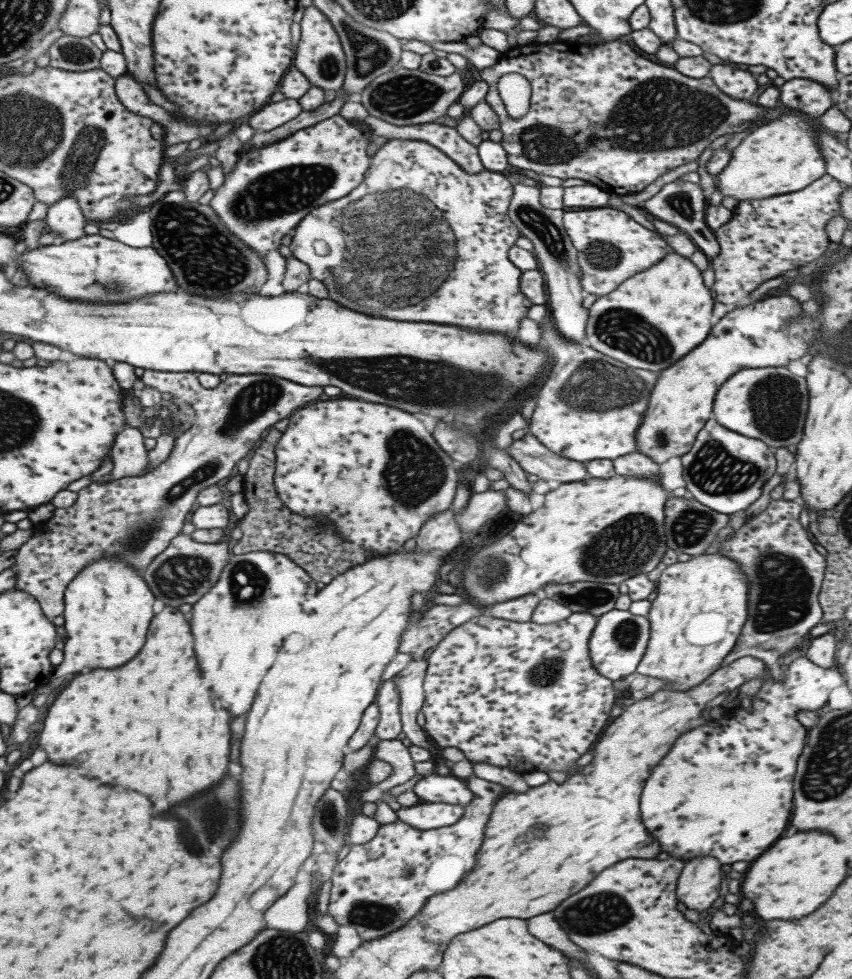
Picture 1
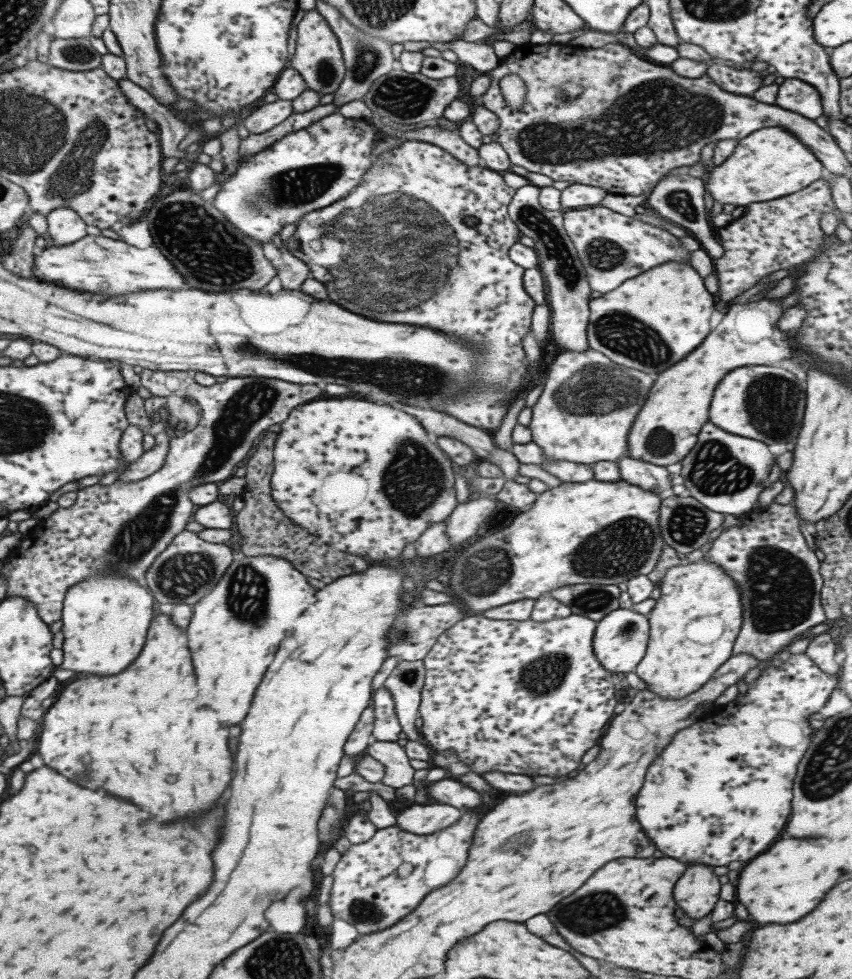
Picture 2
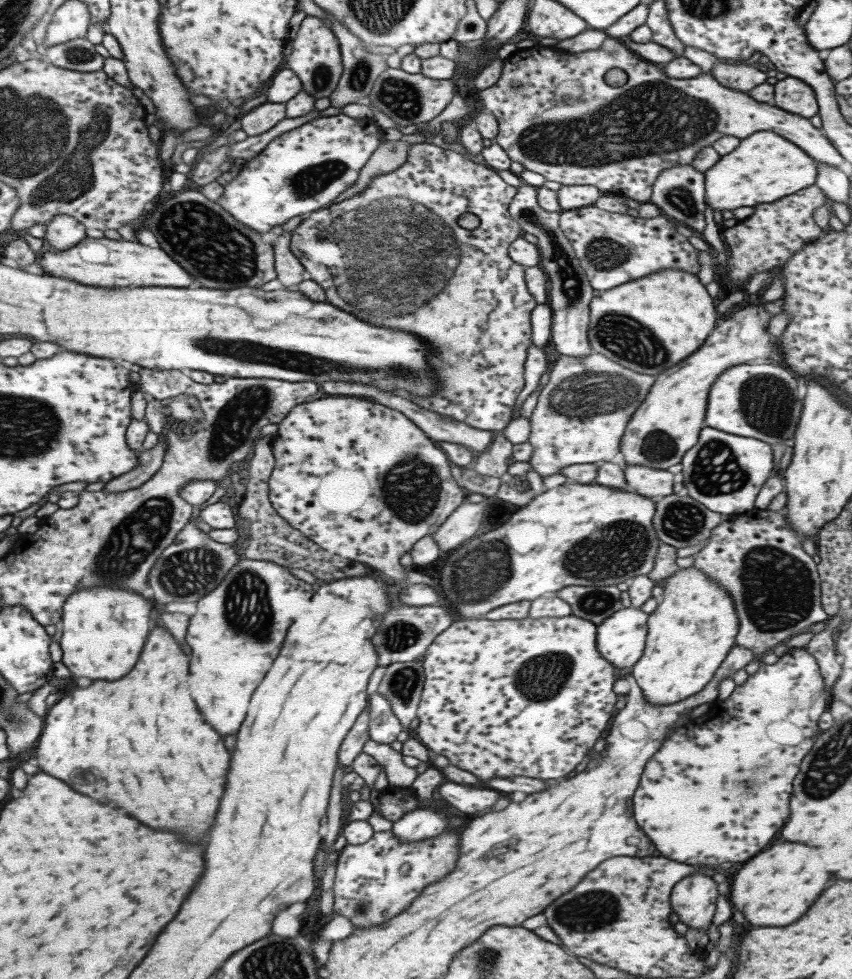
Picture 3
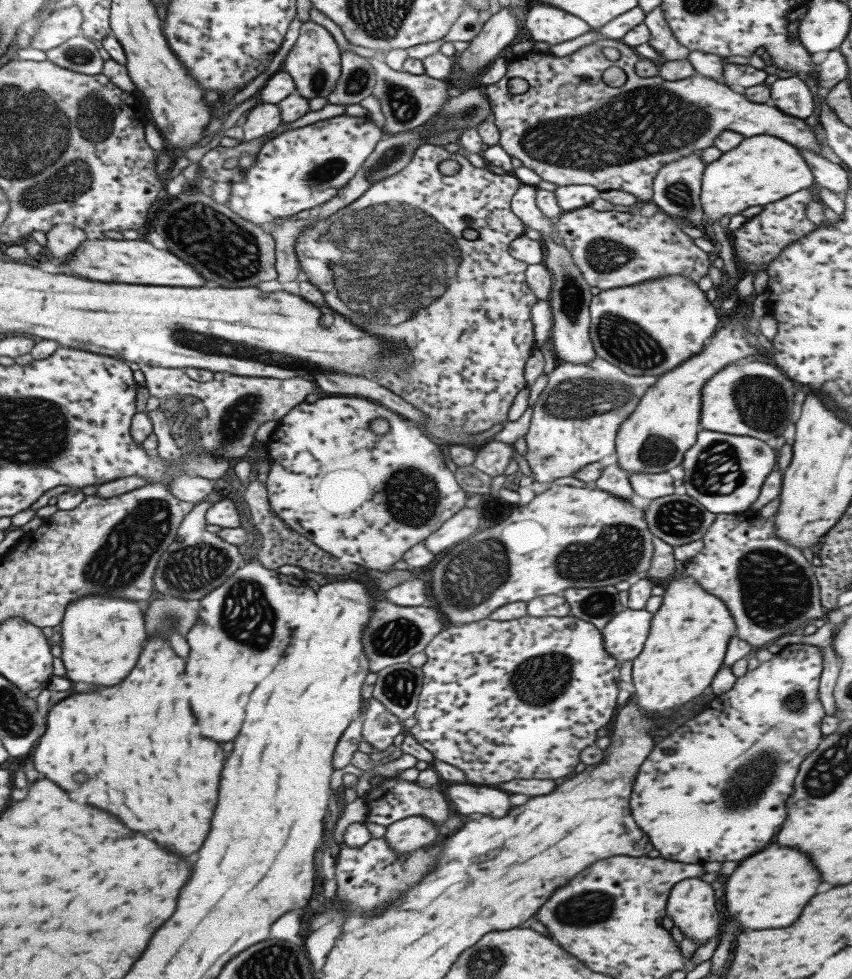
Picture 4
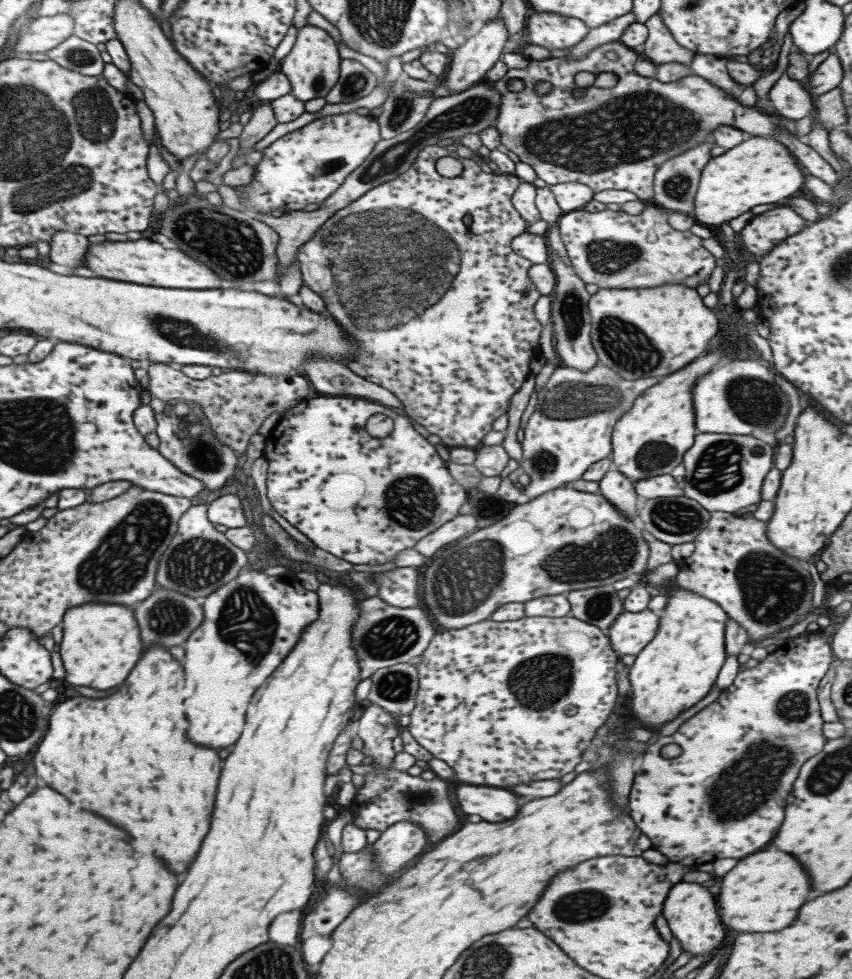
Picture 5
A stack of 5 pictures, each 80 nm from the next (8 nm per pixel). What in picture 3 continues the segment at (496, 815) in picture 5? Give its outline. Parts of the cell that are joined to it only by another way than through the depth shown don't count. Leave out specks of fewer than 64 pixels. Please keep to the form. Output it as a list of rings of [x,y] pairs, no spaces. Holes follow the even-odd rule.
[[[447,781],[437,787],[437,794],[443,803],[457,808],[459,812],[465,815],[485,810],[489,812],[489,808],[499,800],[499,794],[493,790],[479,790],[479,788],[469,788],[469,786],[461,786],[459,783]]]

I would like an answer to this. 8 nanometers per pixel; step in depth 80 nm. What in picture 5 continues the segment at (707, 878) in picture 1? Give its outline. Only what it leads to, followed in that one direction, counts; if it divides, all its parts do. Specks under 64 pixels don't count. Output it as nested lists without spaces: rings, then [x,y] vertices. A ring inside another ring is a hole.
[[[679,882],[670,888],[671,892],[667,893],[661,914],[675,938],[683,950],[687,950],[691,958],[697,954],[704,954],[706,959],[711,956],[711,950],[715,952],[717,944],[721,944],[725,932],[723,926],[715,914],[715,902],[713,896],[707,892],[707,888],[693,884],[693,882]]]

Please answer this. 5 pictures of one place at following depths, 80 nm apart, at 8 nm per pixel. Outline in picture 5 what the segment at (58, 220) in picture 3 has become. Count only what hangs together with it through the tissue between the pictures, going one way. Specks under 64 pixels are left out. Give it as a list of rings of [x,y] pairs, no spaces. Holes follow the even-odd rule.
[[[58,230],[48,240],[47,260],[61,266],[84,266],[84,256],[88,247],[86,236],[68,230]]]

